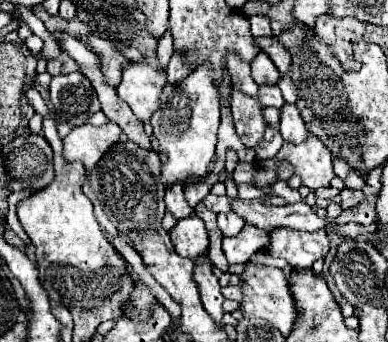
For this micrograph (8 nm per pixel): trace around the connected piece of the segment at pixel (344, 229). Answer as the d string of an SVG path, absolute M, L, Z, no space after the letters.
M229 198L233 204L233 212L237 212L245 222L255 224L257 228L271 232L275 228L295 228L295 230L319 230L319 228L337 228L339 234L347 238L355 238L361 232L361 226L355 224L343 224L337 226L327 218L317 216L311 206L305 202L285 204L285 206L271 206L263 204L261 200L241 200L241 198Z

